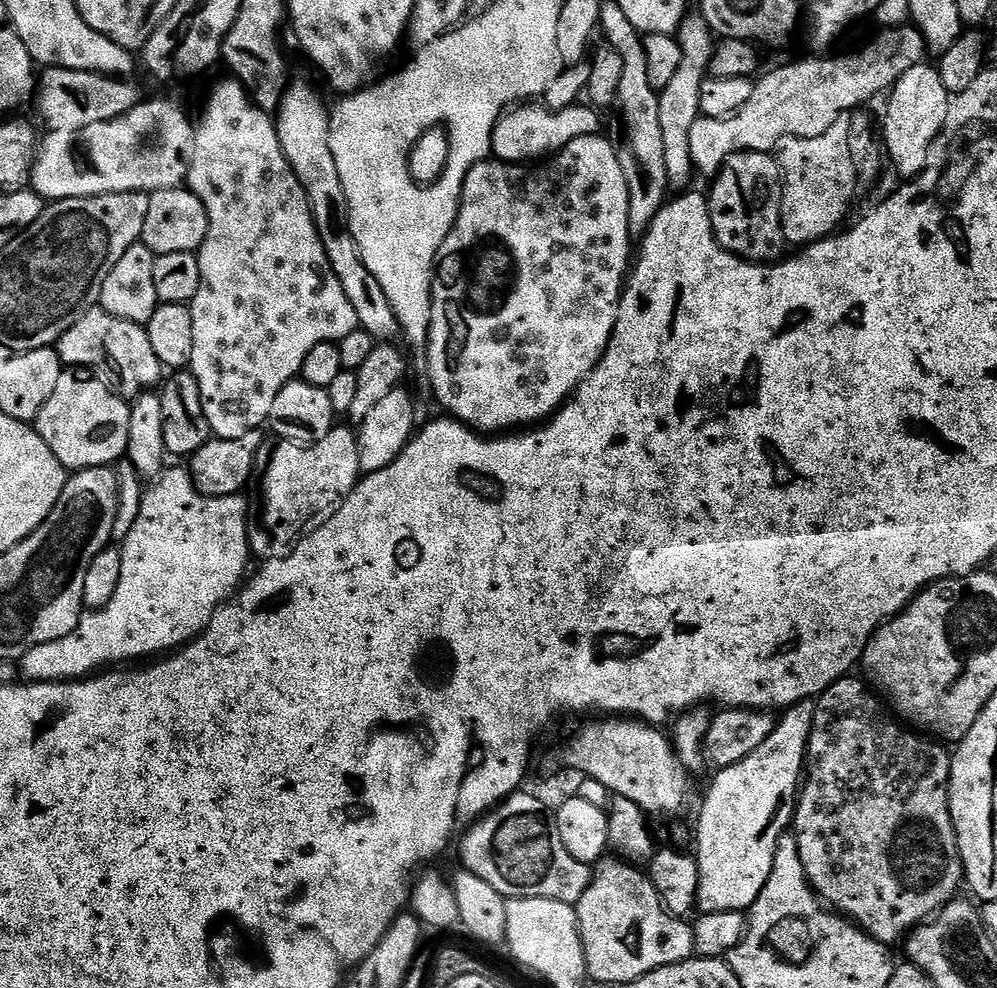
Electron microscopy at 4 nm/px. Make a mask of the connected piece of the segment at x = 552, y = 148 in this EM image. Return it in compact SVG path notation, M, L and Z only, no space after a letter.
M536 102L527 106L513 107L511 111L500 117L496 128L492 131L492 156L503 160L506 164L540 162L570 146L574 138L597 135L601 131L601 113L595 107L583 108L582 105L583 103L577 102L572 107L556 111Z

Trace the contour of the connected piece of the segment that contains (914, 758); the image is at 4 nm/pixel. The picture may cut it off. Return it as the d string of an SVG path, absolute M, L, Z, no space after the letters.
M852 679L835 680L826 691L820 693L816 700L816 713L812 723L812 733L808 739L806 779L799 789L796 802L794 835L798 846L798 854L802 858L802 866L808 875L808 882L821 901L825 905L831 906L837 913L843 914L847 919L855 922L869 936L874 937L878 943L885 946L893 946L892 944L898 943L900 939L901 943L911 933L913 928L935 916L949 900L959 893L956 891L959 890L960 884L962 888L965 883L964 863L960 857L956 827L952 821L952 811L948 801L952 756L950 752L944 749L947 747L943 743L936 742L936 745L931 748L926 741L919 740L919 738L924 738L917 735L915 731L909 730L903 723L893 719L889 709L882 703L881 697L863 679L861 679L862 681Z

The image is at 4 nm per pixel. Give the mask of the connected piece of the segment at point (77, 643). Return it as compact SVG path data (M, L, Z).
M171 466L165 467L149 484L152 485L149 488L147 485L140 497L138 518L128 537L122 541L122 578L118 578L118 590L114 590L114 598L110 598L110 602L101 608L85 611L78 626L66 634L66 638L39 644L21 656L18 661L21 681L30 684L59 684L79 680L91 677L97 670L123 665L120 664L123 660L140 660L155 652L164 654L183 647L204 631L216 609L241 585L248 560L250 561L246 496L204 496L192 485L191 475L185 469L183 472L182 469Z

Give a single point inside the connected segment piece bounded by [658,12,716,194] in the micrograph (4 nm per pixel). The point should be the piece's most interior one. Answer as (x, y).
(679, 103)

